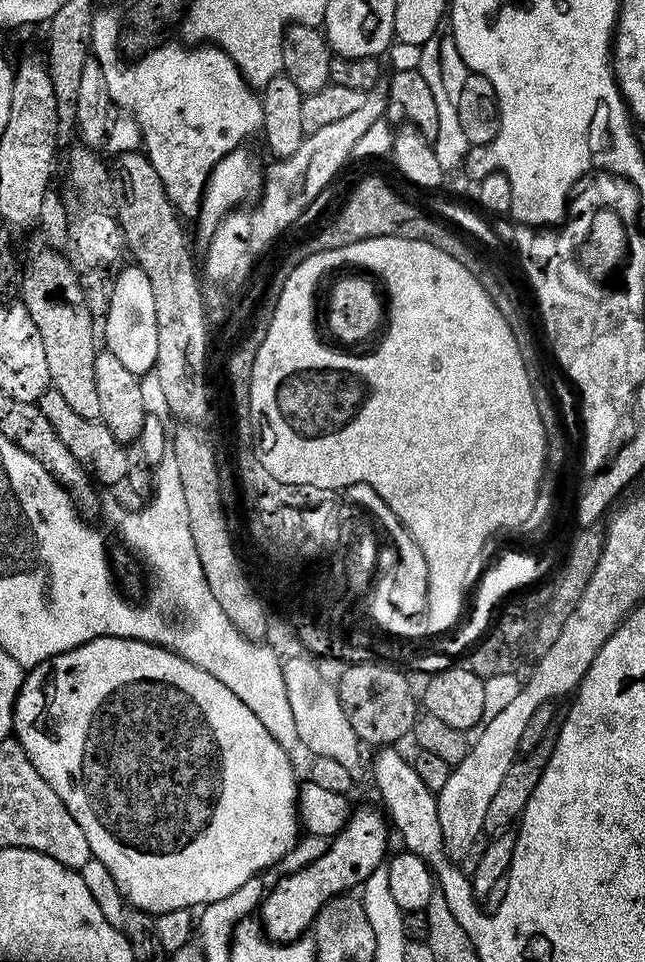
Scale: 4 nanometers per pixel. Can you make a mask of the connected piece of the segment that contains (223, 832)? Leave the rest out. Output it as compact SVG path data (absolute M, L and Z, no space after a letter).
M102 638L82 646L78 650L70 650L66 654L54 658L50 663L40 664L37 668L31 669L24 677L24 685L16 703L16 731L14 736L26 750L30 762L34 762L38 774L42 774L42 778L46 778L46 782L50 782L50 786L54 786L54 794L58 794L58 798L62 798L62 802L66 802L66 810L70 810L70 814L74 814L78 826L82 826L82 834L86 834L86 842L90 842L93 857L102 861L107 870L110 870L110 874L113 875L114 882L117 883L117 888L125 901L133 909L150 912L155 917L160 916L163 912L173 912L183 908L196 910L201 906L222 902L222 898L230 898L230 894L242 890L242 886L246 886L246 882L250 882L250 878L267 873L267 868L272 868L275 864L277 867L284 857L296 848L301 839L302 825L298 811L301 785L296 784L296 772L292 769L293 757L285 752L282 746L278 746L278 742L272 737L270 730L266 730L266 726L262 726L262 722L258 722L258 714L254 714L254 710L250 710L250 706L246 706L246 702L242 702L242 698L238 698L238 694L234 694L234 690L226 690L226 686L222 686L222 682L218 682L218 678L214 678L214 674L206 674L206 670L186 662L173 652L167 652L165 648L157 648L154 644L138 642L137 640Z

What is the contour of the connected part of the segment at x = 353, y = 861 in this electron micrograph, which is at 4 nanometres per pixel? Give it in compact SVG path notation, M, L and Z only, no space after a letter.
M357 807L348 827L329 843L327 853L299 871L281 875L281 880L271 885L262 905L265 936L278 944L291 944L293 940L307 937L316 916L327 903L351 893L354 890L351 888L359 889L382 867L389 855L388 830L390 832L390 824L383 811Z

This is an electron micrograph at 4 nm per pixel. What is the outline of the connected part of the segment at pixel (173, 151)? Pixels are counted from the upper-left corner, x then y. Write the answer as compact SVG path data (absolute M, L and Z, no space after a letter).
M108 8L101 12L99 9L92 22L91 55L102 66L102 74L106 74L113 105L120 110L125 108L128 111L125 113L131 114L140 125L143 151L162 178L162 185L170 202L185 221L197 221L212 171L224 158L241 151L251 136L259 137L263 133L264 101L258 95L257 89L253 88L238 70L238 66L220 48L168 42L155 48L147 56L129 62L121 51L121 35L121 17L115 16Z

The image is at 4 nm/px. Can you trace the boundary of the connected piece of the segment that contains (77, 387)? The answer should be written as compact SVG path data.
M43 250L22 272L22 303L28 307L30 318L34 318L34 326L38 326L38 334L42 334L42 342L46 346L46 362L50 366L52 388L76 411L81 418L100 420L102 405L98 402L98 386L94 383L94 366L98 355L98 324L93 320L87 304L84 302L84 291L80 285L78 274L73 270L67 255L59 251Z

